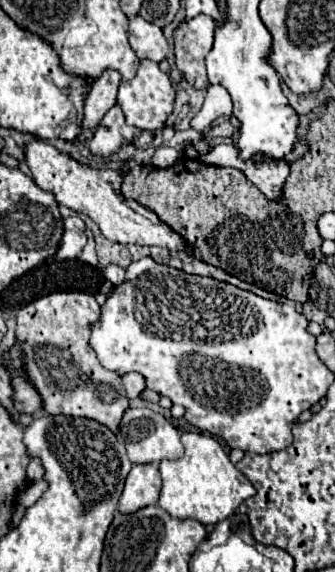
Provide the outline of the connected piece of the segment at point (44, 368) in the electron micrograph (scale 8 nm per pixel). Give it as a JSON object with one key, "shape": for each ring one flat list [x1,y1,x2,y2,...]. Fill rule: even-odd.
{"shape":[[50,293,46,297,40,297,32,301,30,305,22,307,18,311,18,325,16,325,16,339,18,347,22,351,22,363,24,363,24,375,26,379,34,385,42,399,42,409,44,413,62,413,62,415,72,415,72,417,88,417,94,419,106,427,110,427,114,433,118,431,120,419,124,411,128,409,130,401,124,393,124,387,120,383,120,375,116,371,110,371,102,367,102,363,96,357,96,351,90,347,90,335,92,327,100,321,100,305,98,301,88,295,88,293],[100,389,110,389,100,393]]}

